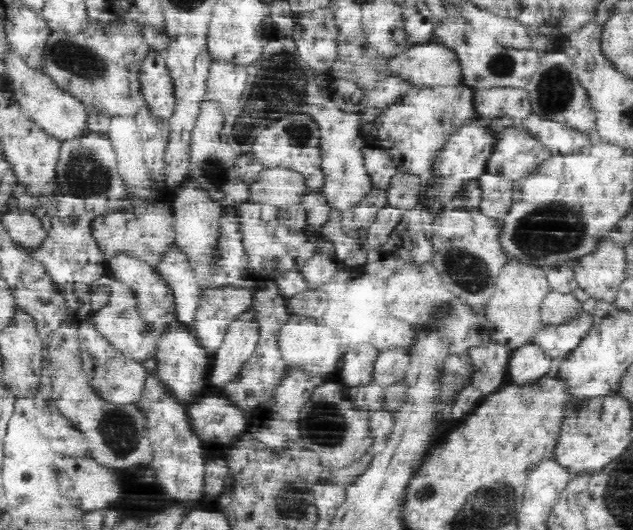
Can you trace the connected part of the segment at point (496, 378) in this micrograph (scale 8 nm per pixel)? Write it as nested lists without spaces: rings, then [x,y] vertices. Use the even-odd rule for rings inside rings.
[[[489,339],[487,343],[471,346],[464,355],[471,361],[471,383],[483,393],[497,391],[508,376],[508,361],[513,351]]]

